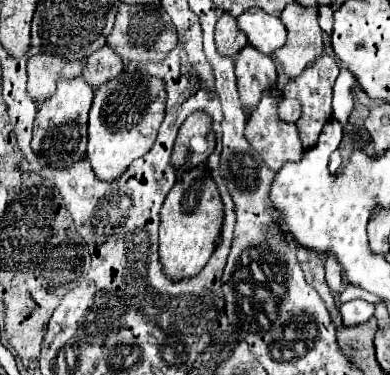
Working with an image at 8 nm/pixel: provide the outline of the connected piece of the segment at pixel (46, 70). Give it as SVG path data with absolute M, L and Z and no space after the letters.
M37 53L27 61L27 91L35 101L45 101L55 93L57 79L71 79L81 75L85 61L69 61L51 53Z

